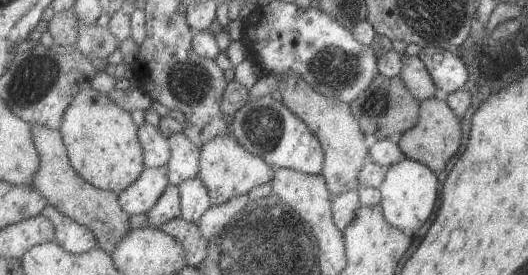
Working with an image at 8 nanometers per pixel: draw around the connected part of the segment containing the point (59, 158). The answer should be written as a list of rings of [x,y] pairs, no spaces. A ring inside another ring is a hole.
[[[34,125],[33,133],[43,157],[43,165],[35,177],[35,187],[48,198],[49,205],[56,206],[72,219],[92,229],[98,236],[100,247],[113,255],[135,229],[132,225],[131,213],[124,209],[121,202],[121,194],[96,187],[80,175],[79,170],[72,163],[71,153],[61,130]]]

